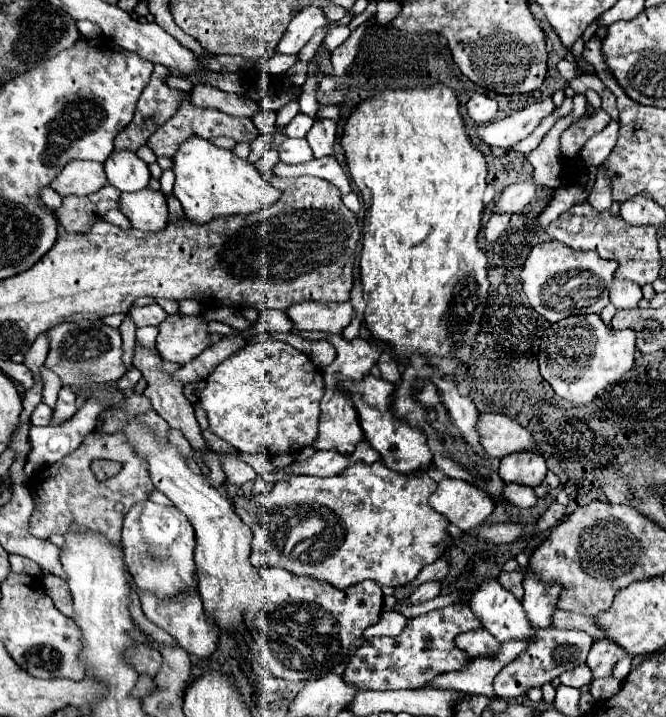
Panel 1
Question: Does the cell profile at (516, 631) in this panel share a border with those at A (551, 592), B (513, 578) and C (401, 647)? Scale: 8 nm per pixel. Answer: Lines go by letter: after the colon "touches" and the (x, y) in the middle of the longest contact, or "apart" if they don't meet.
A: touches (526, 616)
B: touches (507, 589)
C: touches (473, 613)

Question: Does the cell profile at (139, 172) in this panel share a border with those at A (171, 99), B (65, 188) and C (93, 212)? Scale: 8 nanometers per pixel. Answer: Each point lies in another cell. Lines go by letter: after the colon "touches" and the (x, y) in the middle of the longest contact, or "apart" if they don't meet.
A: touches (125, 148)
B: touches (105, 173)
C: touches (115, 187)

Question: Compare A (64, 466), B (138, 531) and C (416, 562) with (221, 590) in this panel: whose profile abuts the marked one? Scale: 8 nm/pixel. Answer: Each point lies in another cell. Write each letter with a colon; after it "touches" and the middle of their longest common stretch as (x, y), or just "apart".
A: touches (139, 457)
B: touches (194, 540)
C: touches (240, 517)

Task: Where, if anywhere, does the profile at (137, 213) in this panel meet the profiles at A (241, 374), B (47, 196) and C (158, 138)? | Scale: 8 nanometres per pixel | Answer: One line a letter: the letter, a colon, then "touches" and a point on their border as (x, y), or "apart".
A: apart
B: apart
C: apart

